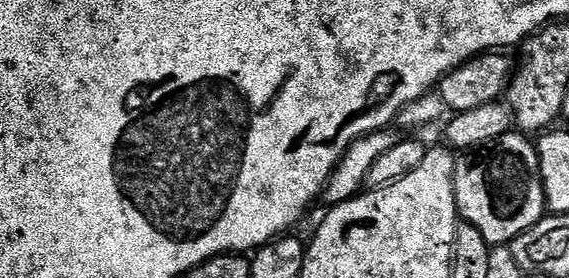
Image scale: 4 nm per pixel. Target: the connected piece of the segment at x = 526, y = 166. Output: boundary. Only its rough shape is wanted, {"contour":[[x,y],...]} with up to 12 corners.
{"contour":[[504,133],[455,161],[460,220],[491,247],[547,213],[537,146]]}

